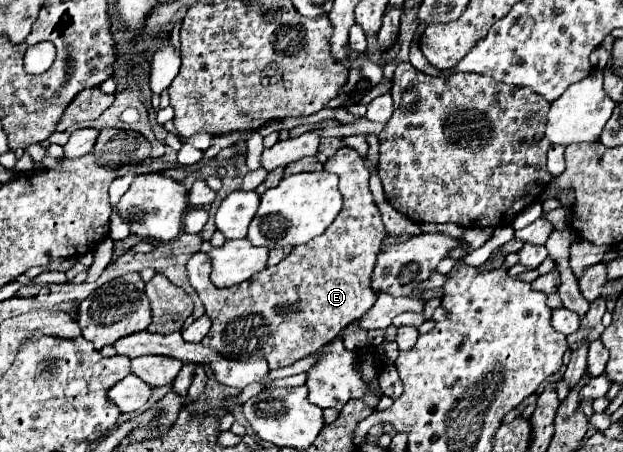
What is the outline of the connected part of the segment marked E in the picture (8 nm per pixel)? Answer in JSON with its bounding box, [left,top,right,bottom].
[187,149,387,369]

